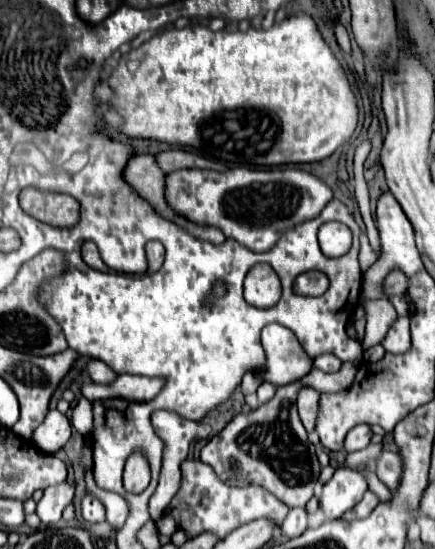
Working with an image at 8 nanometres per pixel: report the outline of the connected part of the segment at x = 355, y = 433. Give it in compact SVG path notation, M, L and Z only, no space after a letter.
M357 425L357 427L353 427L351 433L345 439L347 453L357 451L357 449L365 449L369 445L369 441L371 441L371 435L373 435L373 431L371 431L369 425Z

